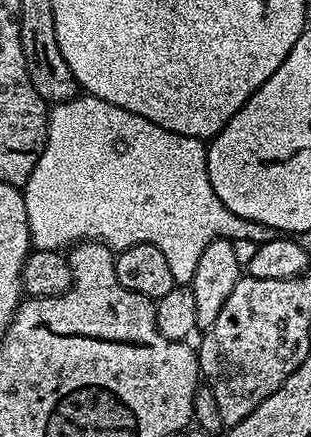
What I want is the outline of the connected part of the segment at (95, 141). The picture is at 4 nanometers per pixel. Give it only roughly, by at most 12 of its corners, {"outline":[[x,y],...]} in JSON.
{"outline":[[88,96],[50,109],[29,240],[155,244],[174,286],[271,228],[215,196],[202,139]]}

